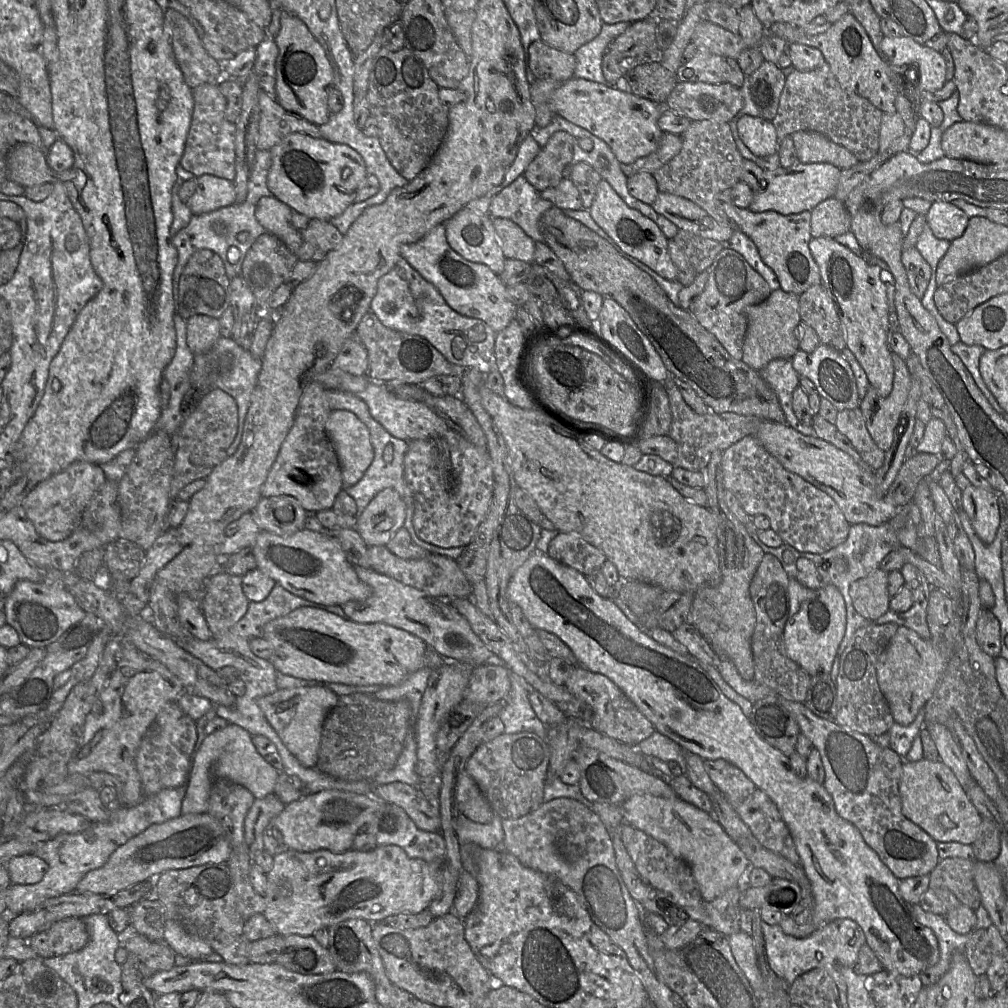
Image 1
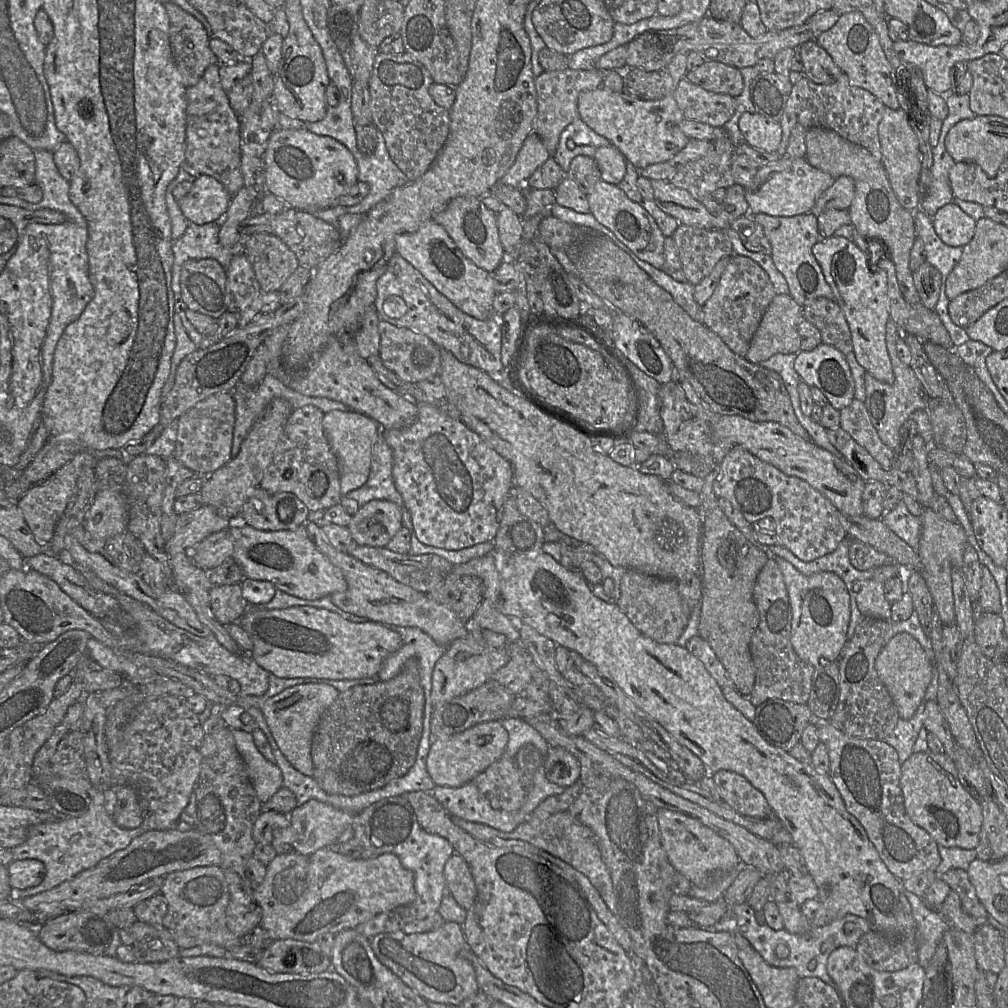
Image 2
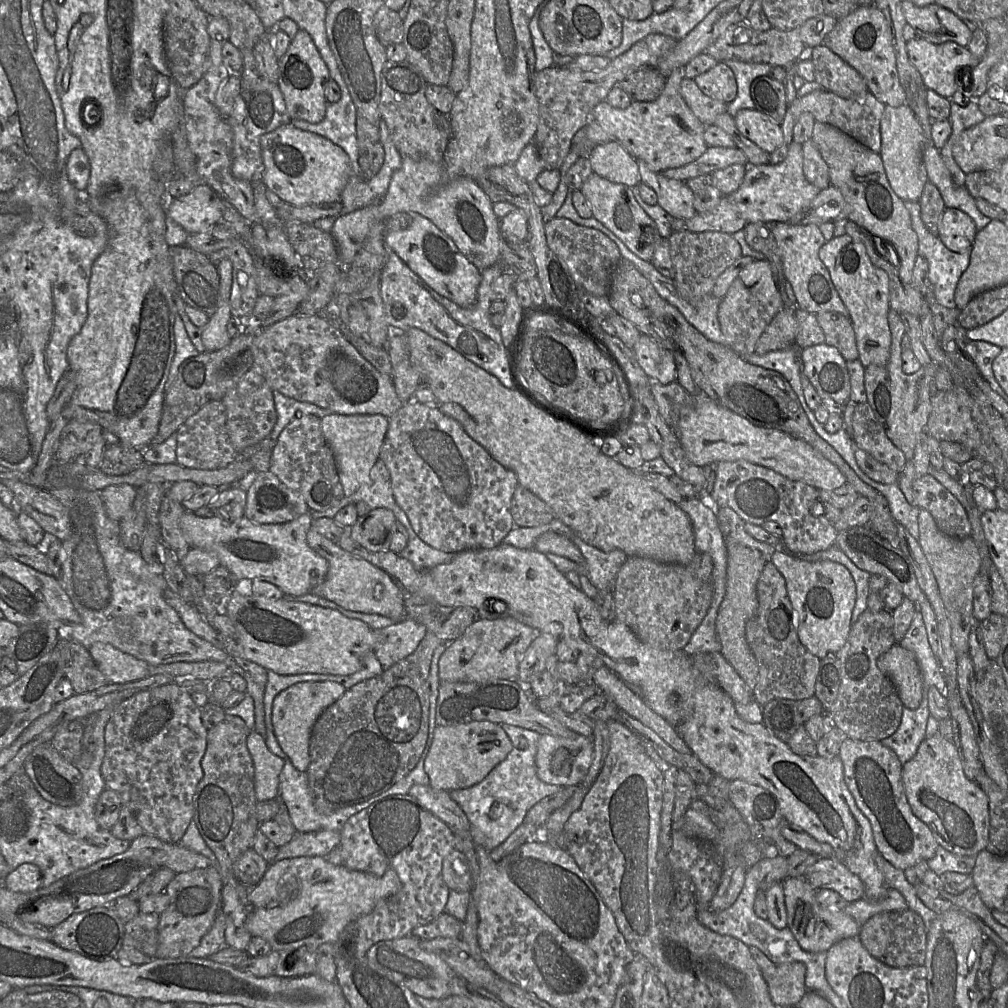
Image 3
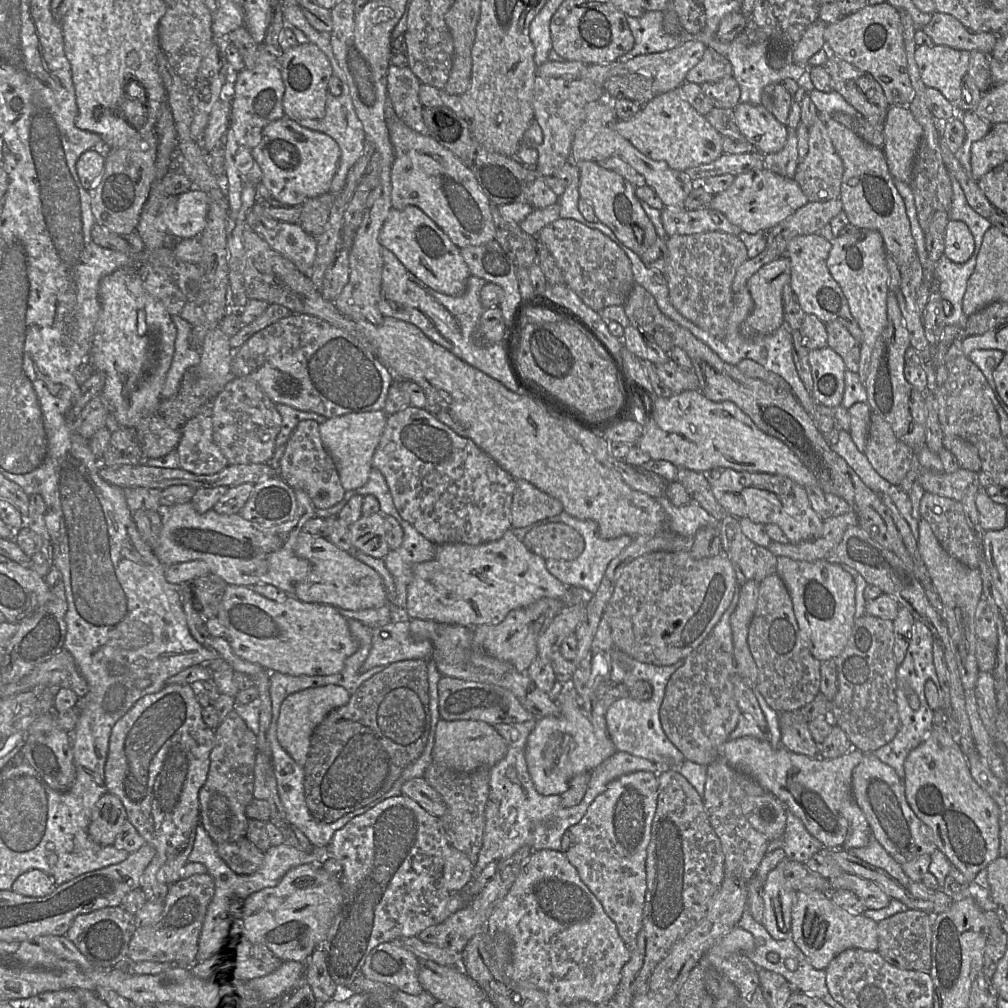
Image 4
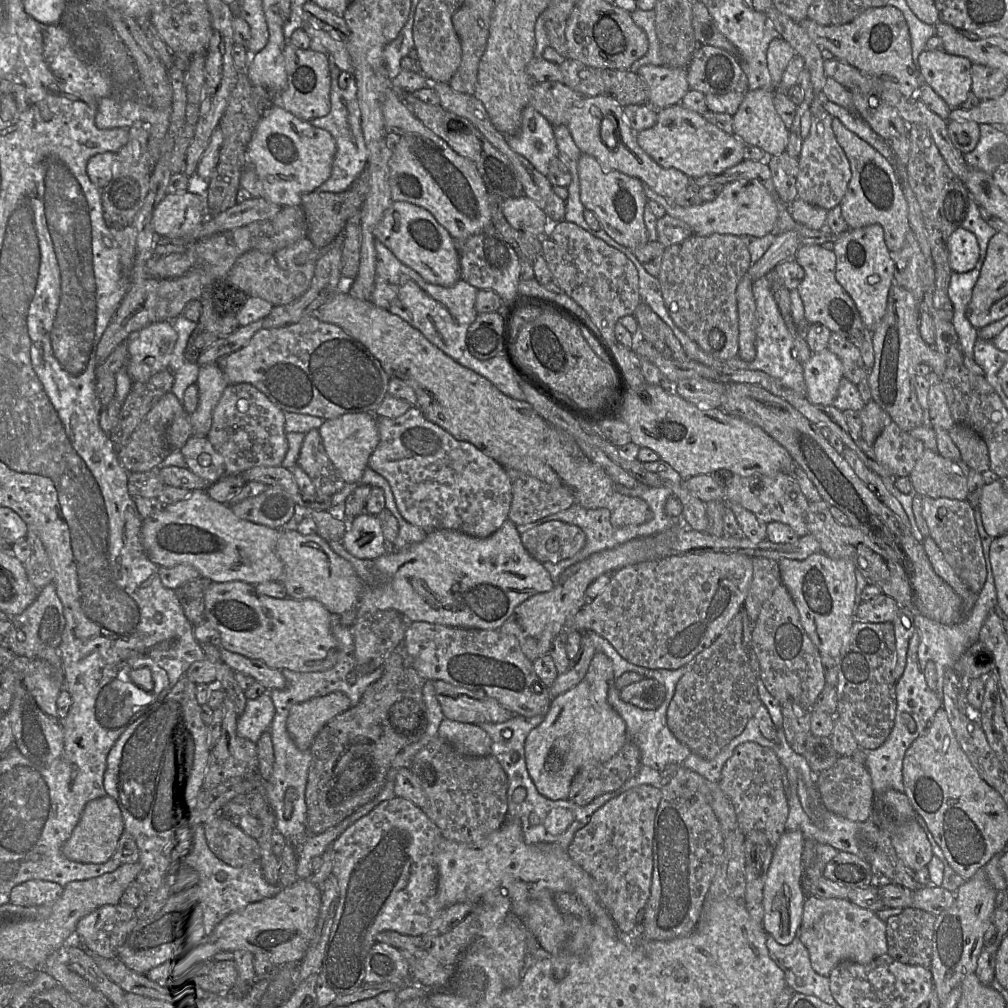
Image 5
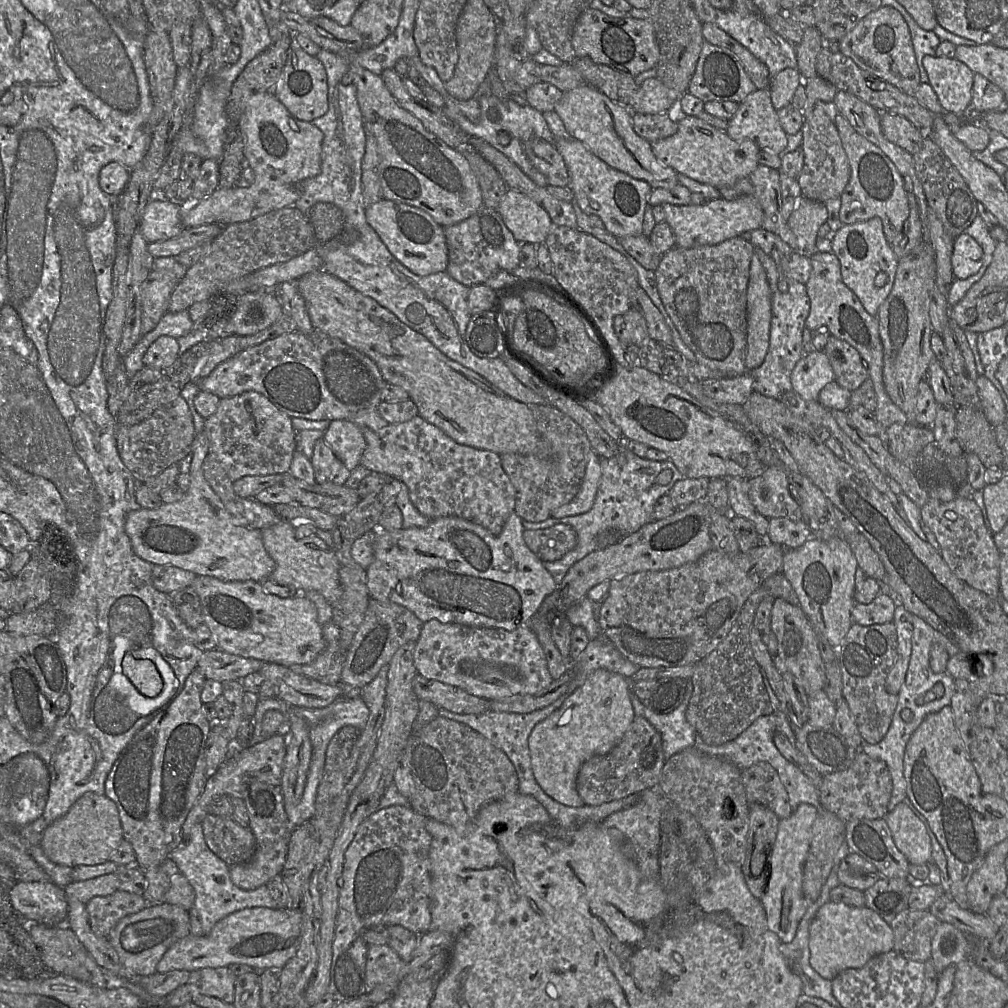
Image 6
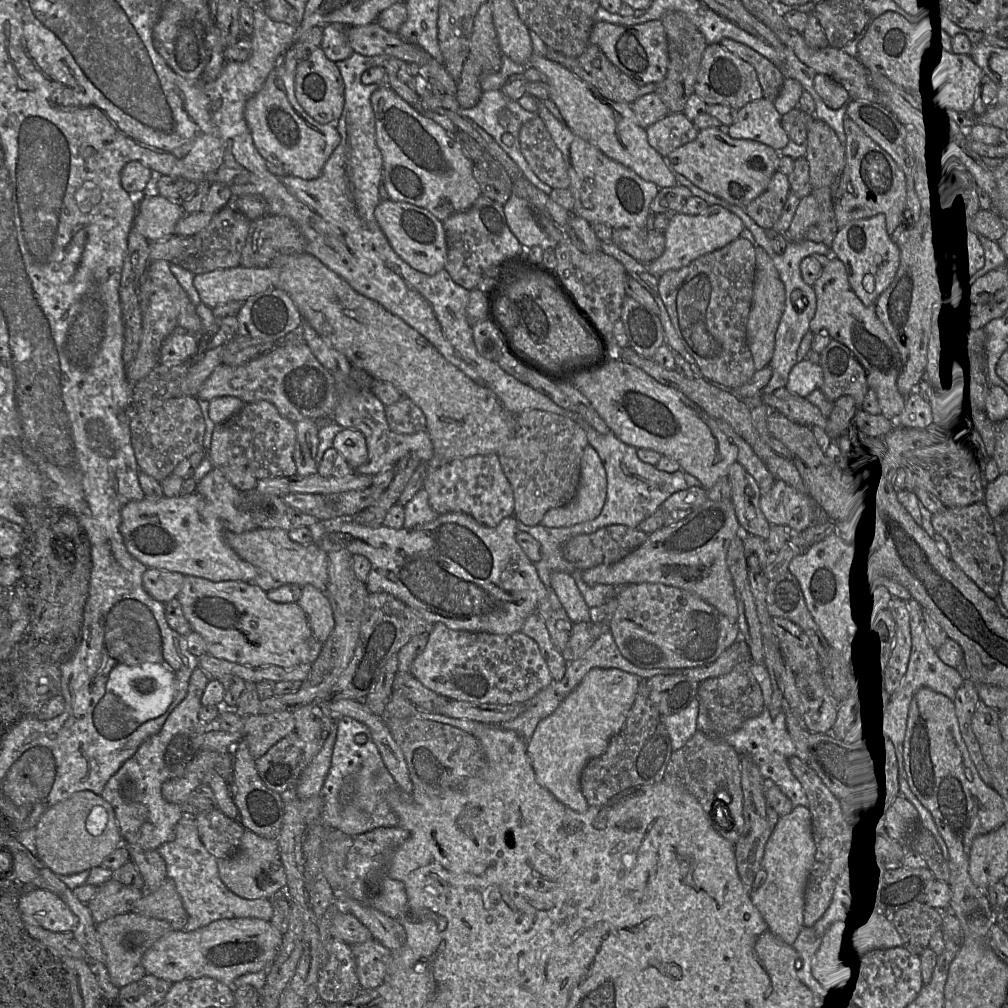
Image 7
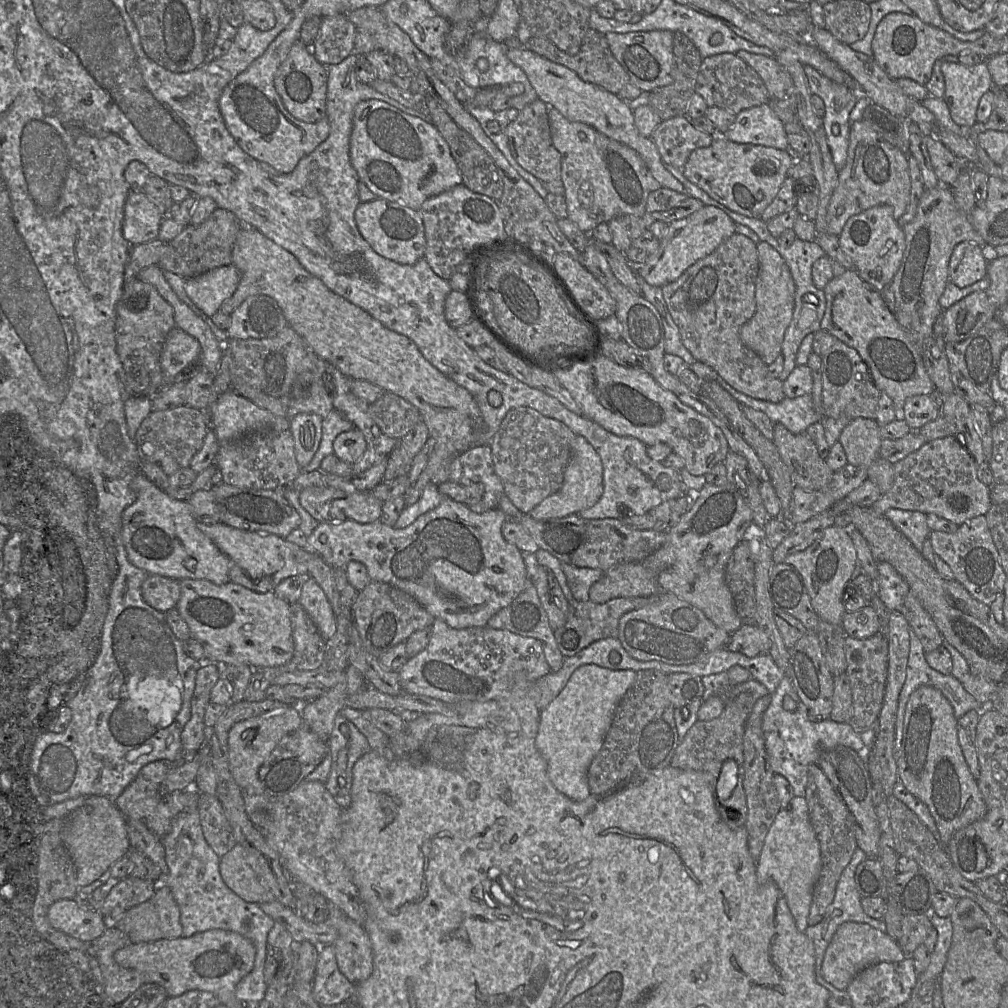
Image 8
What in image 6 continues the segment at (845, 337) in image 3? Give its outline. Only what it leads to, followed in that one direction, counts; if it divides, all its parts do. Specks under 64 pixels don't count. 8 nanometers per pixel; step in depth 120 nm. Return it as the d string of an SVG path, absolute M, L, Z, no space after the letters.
M830 335L824 352L832 366L835 382L844 389L852 392L869 378L859 352L846 341Z

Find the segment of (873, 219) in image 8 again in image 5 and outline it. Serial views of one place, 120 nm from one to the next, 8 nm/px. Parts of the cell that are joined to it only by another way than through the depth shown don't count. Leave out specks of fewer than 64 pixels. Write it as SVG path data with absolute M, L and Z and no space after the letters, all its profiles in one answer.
M880 224L850 229L834 242L835 278L854 301L865 327L873 332L881 322L887 307L890 287L894 283L894 261L884 239Z

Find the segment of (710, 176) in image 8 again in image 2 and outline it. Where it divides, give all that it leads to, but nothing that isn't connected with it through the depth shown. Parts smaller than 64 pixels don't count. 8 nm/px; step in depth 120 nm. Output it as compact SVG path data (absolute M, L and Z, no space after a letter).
M678 53L668 63L666 70L671 77L671 93L664 98L645 101L625 91L612 92L602 86L579 95L579 118L597 134L608 139L637 169L672 159L689 142L680 128L685 117L673 95L687 73L686 59L687 53Z

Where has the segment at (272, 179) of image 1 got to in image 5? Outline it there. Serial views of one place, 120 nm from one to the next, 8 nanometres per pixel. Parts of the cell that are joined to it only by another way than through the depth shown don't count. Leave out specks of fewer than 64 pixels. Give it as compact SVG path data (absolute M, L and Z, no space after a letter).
M272 103L253 131L247 164L255 169L262 183L260 197L281 207L298 206L304 194L315 191L330 177L335 152L336 142L328 131L297 118L279 103Z

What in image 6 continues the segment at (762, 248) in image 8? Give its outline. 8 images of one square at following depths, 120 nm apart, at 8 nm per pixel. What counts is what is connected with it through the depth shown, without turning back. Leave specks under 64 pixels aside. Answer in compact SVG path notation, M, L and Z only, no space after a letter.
M754 253L747 289L747 370L762 365L769 349L772 318L772 295L766 271Z

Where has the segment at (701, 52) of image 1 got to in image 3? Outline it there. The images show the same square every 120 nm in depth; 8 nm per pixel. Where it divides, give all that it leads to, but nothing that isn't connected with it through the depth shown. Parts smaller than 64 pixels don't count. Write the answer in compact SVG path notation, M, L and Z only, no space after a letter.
M717 63L713 68L693 80L705 95L725 104L729 104L737 96L735 75L725 63Z

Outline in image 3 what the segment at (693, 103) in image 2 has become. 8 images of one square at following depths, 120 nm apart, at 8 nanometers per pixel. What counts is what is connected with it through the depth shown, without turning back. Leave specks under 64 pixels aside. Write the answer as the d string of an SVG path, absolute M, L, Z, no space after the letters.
M683 78L680 93L693 114L705 126L714 124L716 118L727 111L728 104L705 95L692 79Z

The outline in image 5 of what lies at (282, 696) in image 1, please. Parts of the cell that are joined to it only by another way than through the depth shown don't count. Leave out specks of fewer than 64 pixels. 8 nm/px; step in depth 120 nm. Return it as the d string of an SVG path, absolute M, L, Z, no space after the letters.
M341 692L295 704L289 711L287 731L299 750L308 750L325 724L349 708L350 700Z

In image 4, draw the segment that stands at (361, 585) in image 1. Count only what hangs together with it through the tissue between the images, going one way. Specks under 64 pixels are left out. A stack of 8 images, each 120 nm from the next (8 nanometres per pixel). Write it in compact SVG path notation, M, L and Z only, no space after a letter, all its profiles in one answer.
M295 490L297 510L294 517L282 524L263 526L244 519L238 514L219 514L213 509L200 514L191 502L164 508L161 512L162 529L157 546L153 549L158 560L166 567L172 564L202 560L208 564L210 573L221 577L228 585L253 586L270 584L283 590L289 596L294 596L295 588L310 573L310 563L298 557L294 552L299 533L304 524L315 516L316 508L310 497L303 490Z

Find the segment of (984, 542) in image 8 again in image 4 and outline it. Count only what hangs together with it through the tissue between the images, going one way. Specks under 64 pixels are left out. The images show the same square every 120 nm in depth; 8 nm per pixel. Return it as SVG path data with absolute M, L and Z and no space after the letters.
M925 492L920 502L920 515L928 522L940 545L951 557L968 568L979 568L980 548L977 546L977 537L967 521L961 502Z

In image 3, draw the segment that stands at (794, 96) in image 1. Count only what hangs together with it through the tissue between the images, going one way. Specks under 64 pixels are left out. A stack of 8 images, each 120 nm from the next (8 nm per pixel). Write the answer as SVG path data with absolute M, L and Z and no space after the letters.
M828 90L813 91L803 97L797 97L787 108L781 128L783 130L783 142L770 154L769 164L782 162L788 153L789 146L793 142L793 129L798 118L803 112L810 112L817 122L830 124L845 134L849 135L873 152L881 152L881 119L885 111L885 104L877 100L872 93L868 93L864 99L845 99Z

